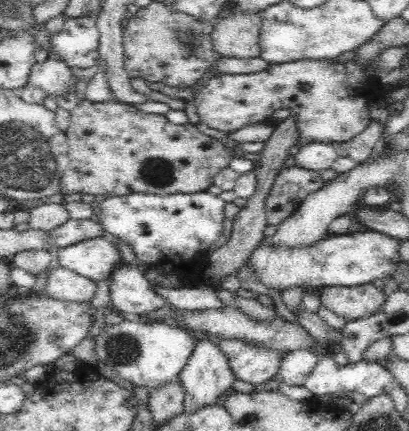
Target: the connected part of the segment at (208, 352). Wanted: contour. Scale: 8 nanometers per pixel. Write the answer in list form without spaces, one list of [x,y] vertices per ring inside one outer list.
[[[208,337],[196,340],[194,351],[189,361],[182,366],[178,380],[184,384],[184,390],[186,390],[184,413],[194,413],[202,406],[216,404],[218,397],[236,381],[236,374],[230,368],[230,362],[220,350],[216,340]]]

